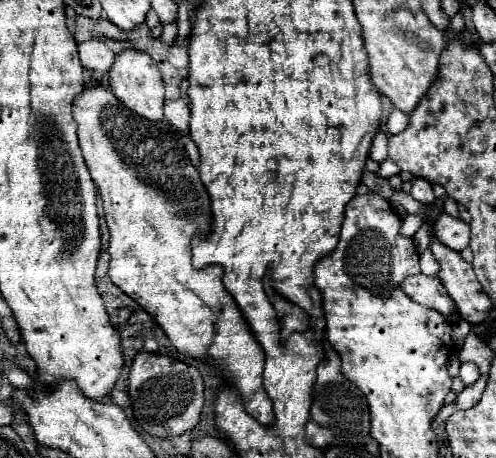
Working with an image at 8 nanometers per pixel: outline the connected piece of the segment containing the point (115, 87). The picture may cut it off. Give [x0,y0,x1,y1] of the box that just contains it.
[108,50,164,120]

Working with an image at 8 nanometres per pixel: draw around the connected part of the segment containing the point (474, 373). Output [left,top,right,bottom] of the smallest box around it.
[460,362,478,386]

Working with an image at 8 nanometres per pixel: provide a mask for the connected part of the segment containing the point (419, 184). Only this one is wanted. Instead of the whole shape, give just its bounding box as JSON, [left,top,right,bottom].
[412,178,434,204]

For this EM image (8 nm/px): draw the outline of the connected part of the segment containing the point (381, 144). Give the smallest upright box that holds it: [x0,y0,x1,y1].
[370,130,388,162]

